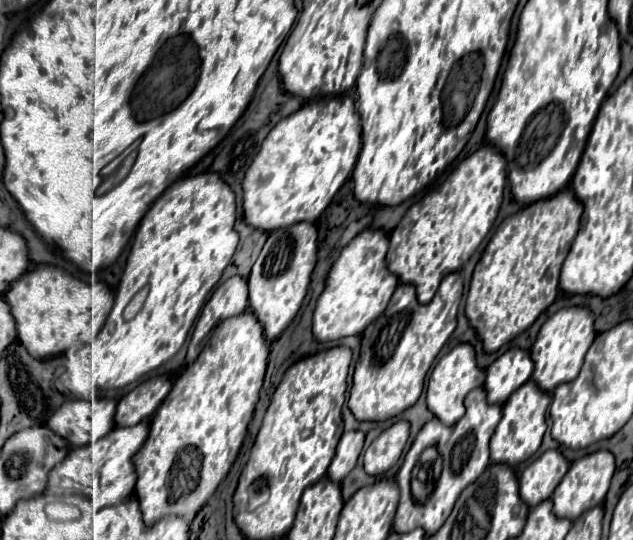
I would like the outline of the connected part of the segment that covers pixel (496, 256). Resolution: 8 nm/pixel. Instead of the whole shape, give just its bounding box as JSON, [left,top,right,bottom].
[466,190,584,354]

